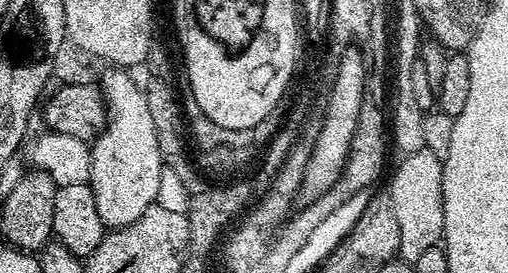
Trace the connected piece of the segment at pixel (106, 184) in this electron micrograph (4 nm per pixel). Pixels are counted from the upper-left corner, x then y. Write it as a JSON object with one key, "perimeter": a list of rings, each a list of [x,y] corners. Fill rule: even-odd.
{"perimeter":[[[132,74],[125,79],[125,113],[105,113],[106,125],[101,136],[91,144],[91,173],[88,184],[95,193],[95,209],[99,209],[99,217],[106,228],[116,229],[133,223],[148,207],[158,202],[157,194],[161,191],[161,171],[163,160],[159,149],[159,137],[155,133],[155,121],[151,121],[151,109],[147,109],[147,97]]]}

